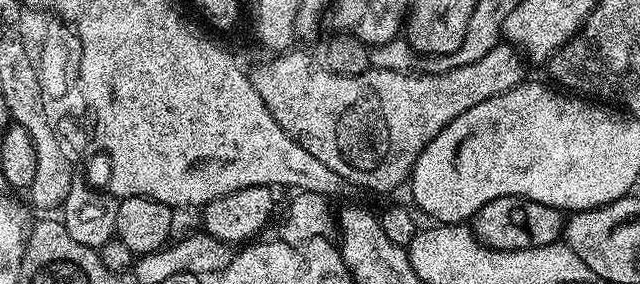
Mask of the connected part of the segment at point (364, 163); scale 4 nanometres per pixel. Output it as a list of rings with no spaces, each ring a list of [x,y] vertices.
[[[500,43],[496,47],[492,47],[492,51],[488,51],[488,55],[484,55],[481,59],[476,59],[476,63],[468,63],[468,67],[456,67],[449,69],[446,73],[431,71],[431,73],[422,73],[417,77],[414,73],[401,73],[398,69],[376,69],[369,67],[362,74],[344,75],[333,73],[327,69],[321,60],[313,61],[306,53],[294,53],[295,51],[286,51],[281,55],[276,55],[267,65],[258,65],[255,69],[249,70],[250,82],[252,87],[256,87],[256,91],[260,95],[260,99],[264,99],[264,103],[268,107],[268,111],[276,119],[276,123],[280,123],[280,127],[293,141],[297,141],[300,147],[304,147],[312,155],[316,155],[316,159],[320,159],[320,163],[324,163],[324,167],[332,167],[332,171],[336,171],[336,175],[340,175],[344,179],[348,179],[359,190],[371,189],[374,193],[390,193],[397,185],[405,186],[408,178],[413,171],[413,165],[417,161],[417,157],[425,149],[425,145],[433,139],[434,136],[444,131],[446,127],[457,116],[464,111],[468,111],[468,107],[476,107],[476,103],[484,103],[484,99],[492,99],[496,95],[506,93],[510,89],[515,89],[523,84],[526,69],[522,66],[524,57],[519,50],[515,49],[509,43]]]

